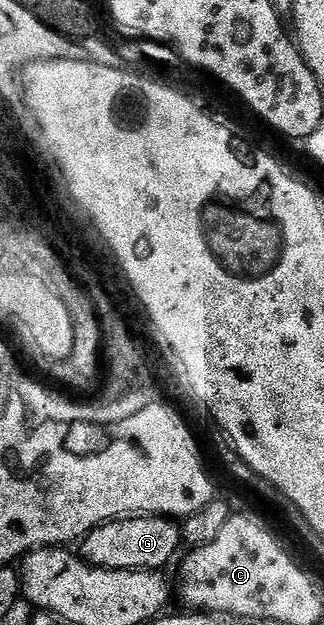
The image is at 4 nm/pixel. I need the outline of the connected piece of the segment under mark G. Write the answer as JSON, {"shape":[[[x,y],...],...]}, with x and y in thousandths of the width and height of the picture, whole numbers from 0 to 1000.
{"shape":[[[401,824],[383,830],[333,834],[281,848],[247,867],[244,885],[275,902],[296,910],[466,910],[506,912],[509,902],[546,885],[546,877],[562,877],[565,861],[559,840],[543,832],[519,827],[463,827],[457,824]]]}

